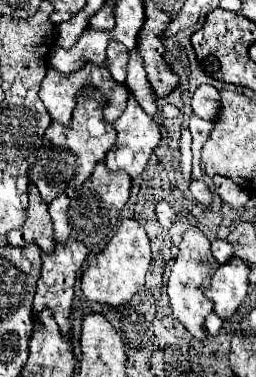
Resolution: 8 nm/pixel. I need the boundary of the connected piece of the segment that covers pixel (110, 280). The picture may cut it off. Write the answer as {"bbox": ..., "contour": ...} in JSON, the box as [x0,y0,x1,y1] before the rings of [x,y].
{"bbox":[81,218,151,308],"contour":[[[125,218],[117,230],[117,234],[109,240],[105,250],[101,250],[95,258],[89,260],[83,276],[81,276],[81,292],[87,300],[97,304],[107,304],[111,308],[119,308],[131,300],[131,296],[145,284],[145,276],[149,272],[151,248],[145,230],[135,222]]]}

